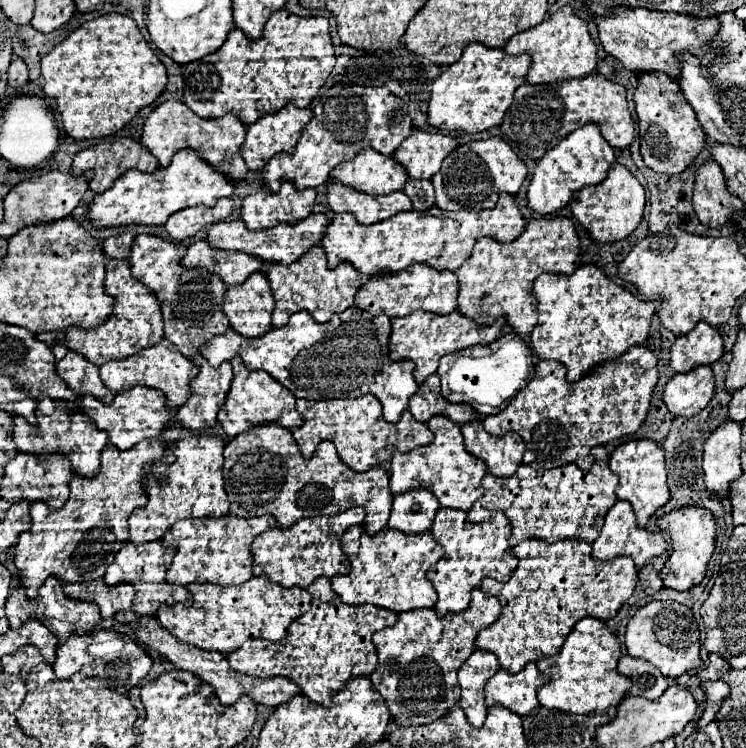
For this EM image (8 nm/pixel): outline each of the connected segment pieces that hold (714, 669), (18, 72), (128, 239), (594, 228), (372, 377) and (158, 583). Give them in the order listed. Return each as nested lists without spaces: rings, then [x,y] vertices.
[[[710,654],[708,666],[704,666],[704,668],[698,670],[698,678],[700,678],[702,682],[704,682],[704,680],[720,680],[726,670],[730,670],[728,662],[726,662],[724,658],[720,658],[718,654]]]
[[[14,56],[10,68],[8,68],[8,84],[18,88],[18,86],[24,86],[28,82],[28,68],[26,68],[26,62],[20,60],[18,56]]]
[[[124,230],[118,236],[110,236],[102,244],[104,254],[110,258],[128,258],[130,248],[132,248],[132,240],[134,240],[134,232],[130,232],[130,230]]]
[[[614,162],[604,182],[596,186],[584,186],[574,194],[574,198],[570,200],[570,208],[578,222],[590,232],[594,240],[614,242],[626,238],[636,230],[638,222],[642,220],[644,198],[646,198],[644,186],[638,182],[638,178],[626,166]]]
[[[350,306],[348,310],[332,316],[332,320],[320,324],[312,320],[310,312],[296,312],[282,328],[272,328],[260,338],[238,336],[230,328],[224,336],[214,336],[200,350],[210,366],[220,366],[232,360],[236,354],[242,356],[248,370],[264,370],[286,386],[296,398],[324,400],[324,398],[358,398],[374,394],[384,410],[388,422],[398,422],[402,410],[406,410],[410,396],[418,390],[412,376],[414,364],[410,360],[392,360],[388,350],[390,318],[378,314],[372,318],[370,312]]]
[[[152,540],[146,544],[134,544],[134,542],[122,542],[122,548],[118,550],[118,554],[114,556],[114,562],[108,566],[104,582],[108,582],[108,586],[120,584],[120,582],[130,582],[135,587],[135,598],[132,608],[118,612],[116,620],[118,622],[134,622],[138,620],[142,614],[150,614],[156,616],[156,610],[160,608],[160,604],[176,604],[176,602],[184,602],[190,598],[188,590],[184,586],[174,586],[170,582],[166,582],[166,570],[174,558],[174,546],[164,546],[162,540]]]

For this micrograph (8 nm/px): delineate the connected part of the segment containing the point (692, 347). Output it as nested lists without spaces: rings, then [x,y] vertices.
[[[698,322],[692,332],[678,336],[670,348],[674,372],[688,372],[700,364],[714,364],[724,352],[720,332],[708,322]]]

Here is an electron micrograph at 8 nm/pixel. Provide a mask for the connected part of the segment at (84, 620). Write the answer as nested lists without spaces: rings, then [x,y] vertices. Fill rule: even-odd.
[[[50,576],[36,598],[28,598],[24,586],[14,588],[14,592],[8,596],[6,602],[6,616],[10,620],[10,628],[20,628],[22,622],[30,620],[30,618],[40,618],[50,630],[52,634],[56,634],[58,638],[62,638],[60,642],[64,642],[70,634],[86,634],[92,628],[96,628],[100,624],[100,610],[94,602],[82,602],[82,600],[72,600],[70,596],[64,596],[62,592],[62,582],[58,576]]]

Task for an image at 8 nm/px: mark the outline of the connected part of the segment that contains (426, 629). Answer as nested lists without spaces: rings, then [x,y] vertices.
[[[474,588],[470,604],[462,612],[448,612],[446,616],[438,616],[434,608],[400,612],[394,626],[388,626],[372,636],[378,650],[378,666],[370,674],[370,680],[388,702],[396,724],[428,724],[444,716],[446,710],[460,700],[456,672],[476,650],[476,634],[488,628],[498,616],[498,598],[486,596],[480,588]]]

